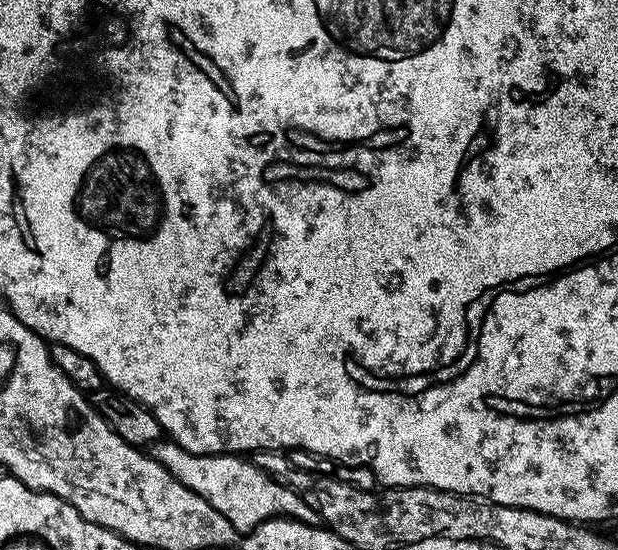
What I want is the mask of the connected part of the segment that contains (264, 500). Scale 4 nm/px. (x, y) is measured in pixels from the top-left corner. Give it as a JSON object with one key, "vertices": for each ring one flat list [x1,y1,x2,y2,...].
{"vertices":[[160,441,150,448,149,454,152,459,159,462,185,489,193,489,221,517,229,517,229,521,241,533,252,531,260,527,267,519,296,519,302,523,308,523,310,527,320,526,321,520,315,508,307,503,306,498,292,487,285,486,272,475,266,475,254,462,245,460,238,454,229,455,198,455,192,451,186,451,181,445,170,441]]}

